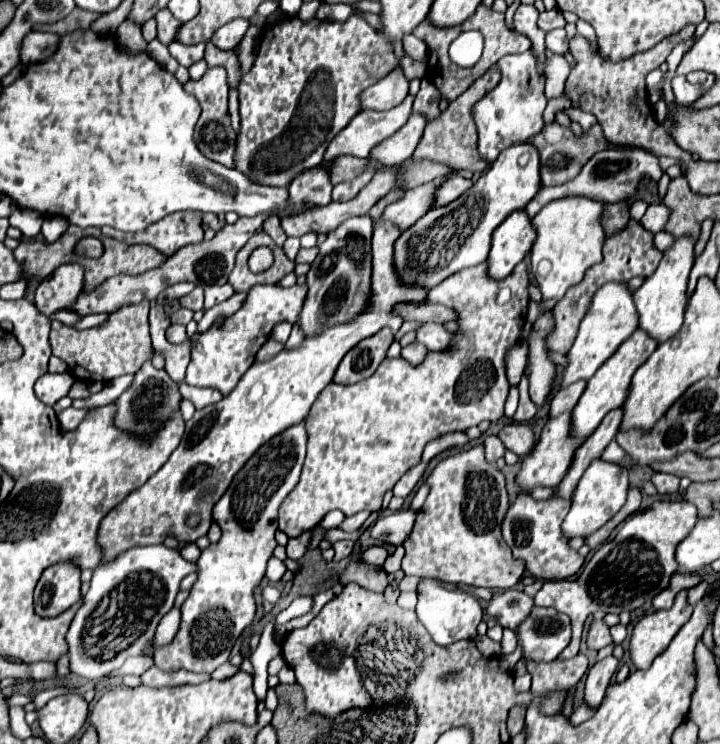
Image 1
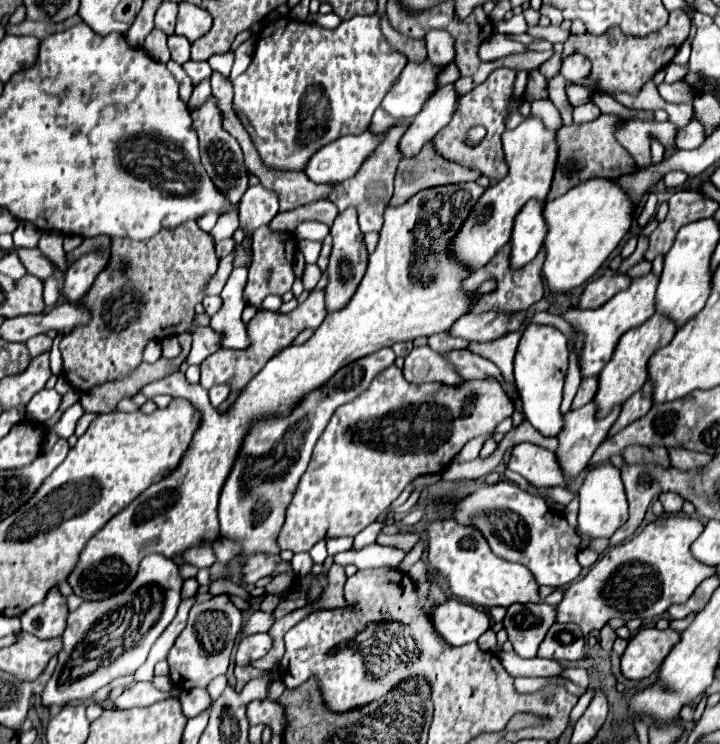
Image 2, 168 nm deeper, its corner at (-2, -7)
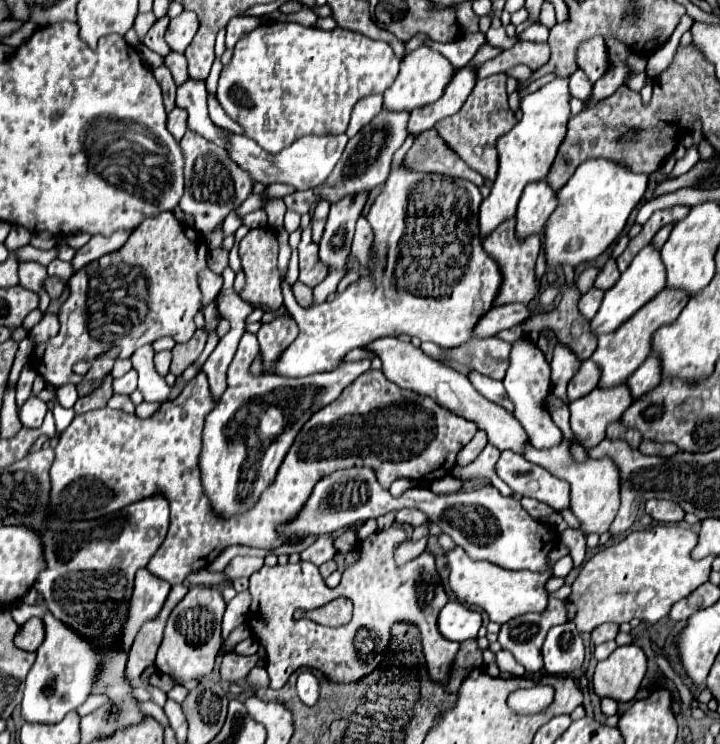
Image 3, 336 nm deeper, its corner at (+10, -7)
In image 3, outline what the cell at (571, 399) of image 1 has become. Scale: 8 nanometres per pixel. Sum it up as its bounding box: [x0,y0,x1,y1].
[568,361,600,401]

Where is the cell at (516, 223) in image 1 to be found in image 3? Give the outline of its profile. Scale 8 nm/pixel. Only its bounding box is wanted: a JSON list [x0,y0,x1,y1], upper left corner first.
[516,179,556,239]

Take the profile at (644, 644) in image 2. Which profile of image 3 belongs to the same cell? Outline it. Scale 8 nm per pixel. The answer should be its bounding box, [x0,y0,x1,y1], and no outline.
[594,645,646,701]

